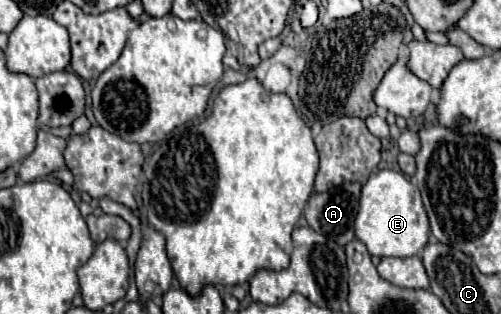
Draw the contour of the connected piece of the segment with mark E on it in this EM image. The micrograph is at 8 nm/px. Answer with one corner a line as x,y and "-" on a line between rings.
378,170
364,182
356,214
356,238
366,244
372,256
414,256
426,246
428,230
428,216
420,192
404,174

